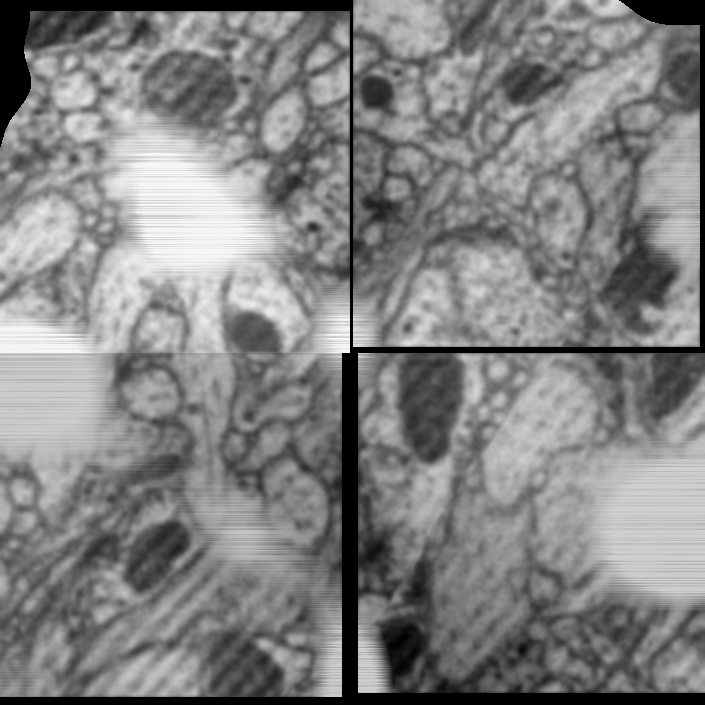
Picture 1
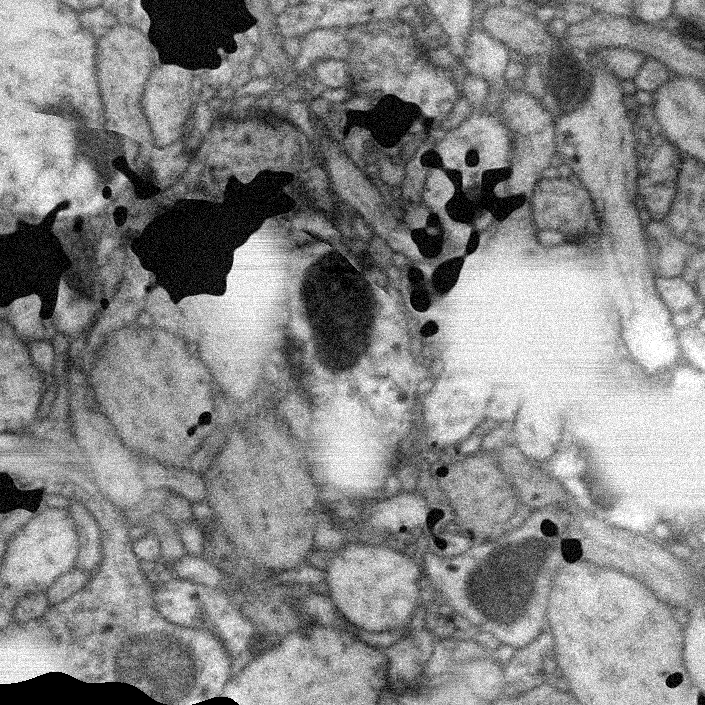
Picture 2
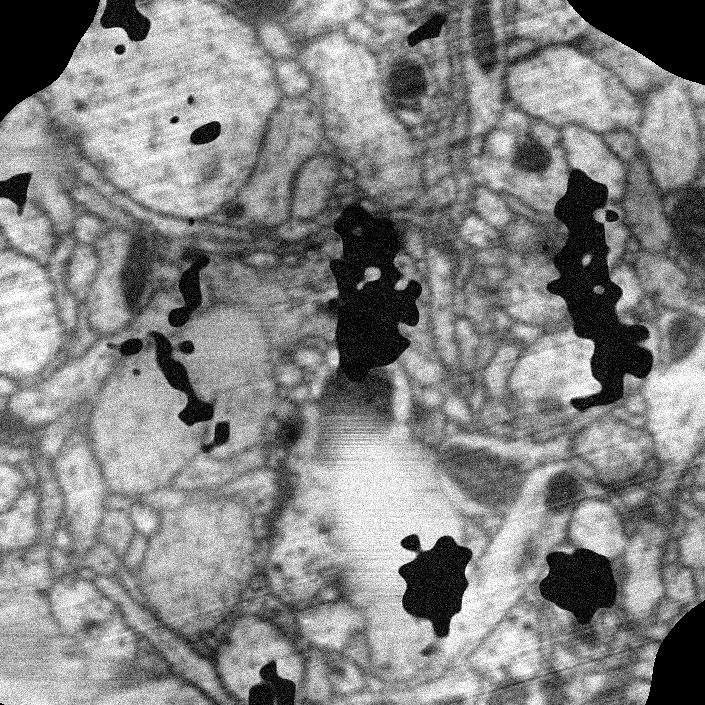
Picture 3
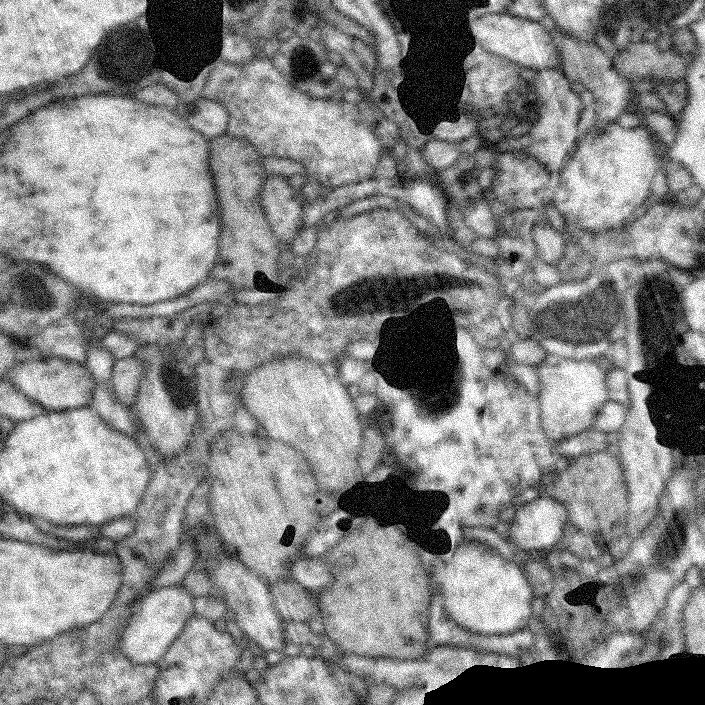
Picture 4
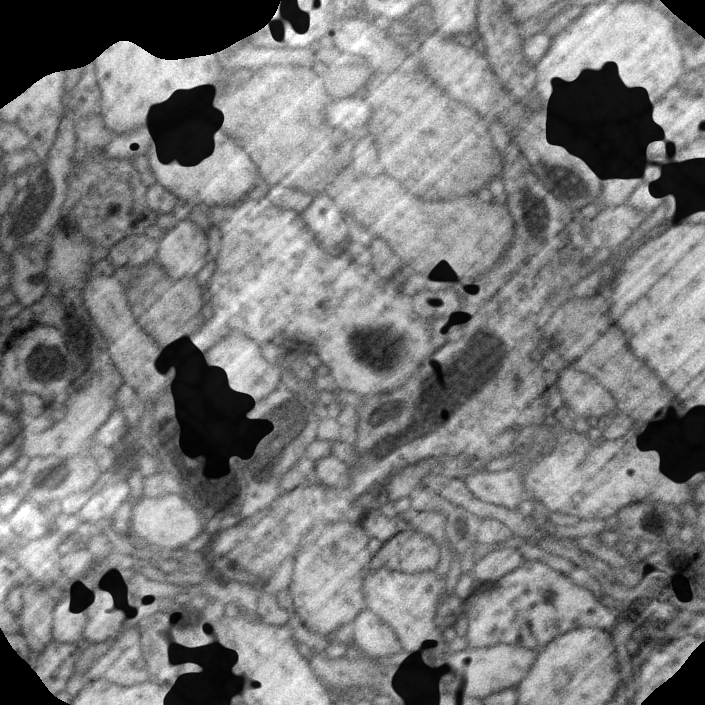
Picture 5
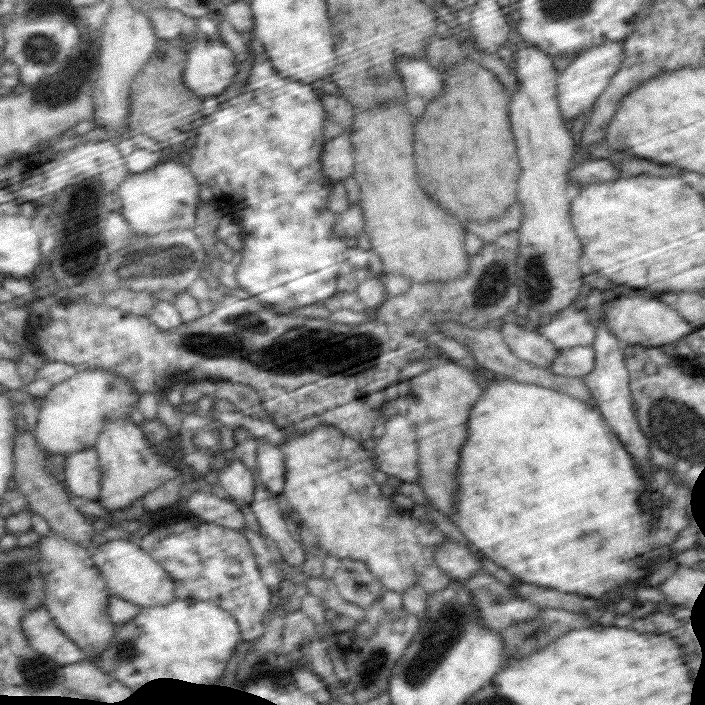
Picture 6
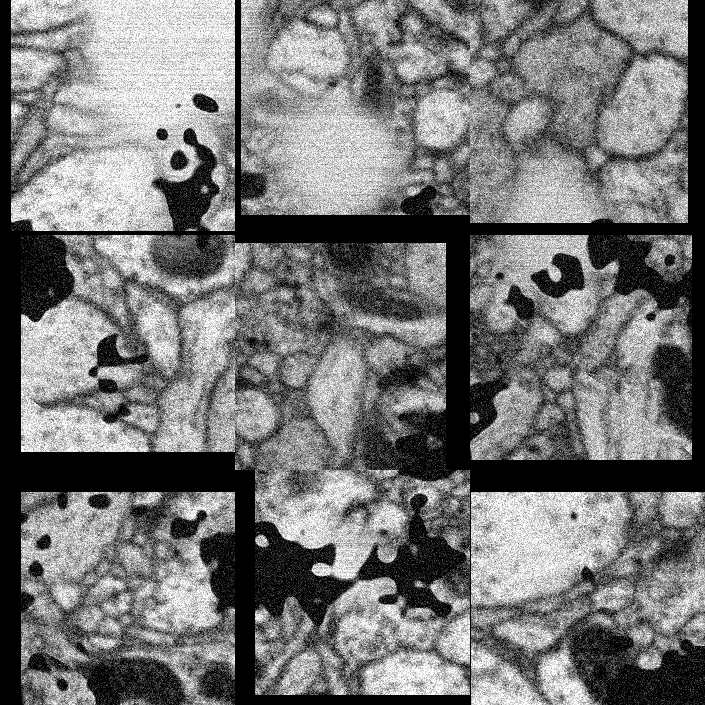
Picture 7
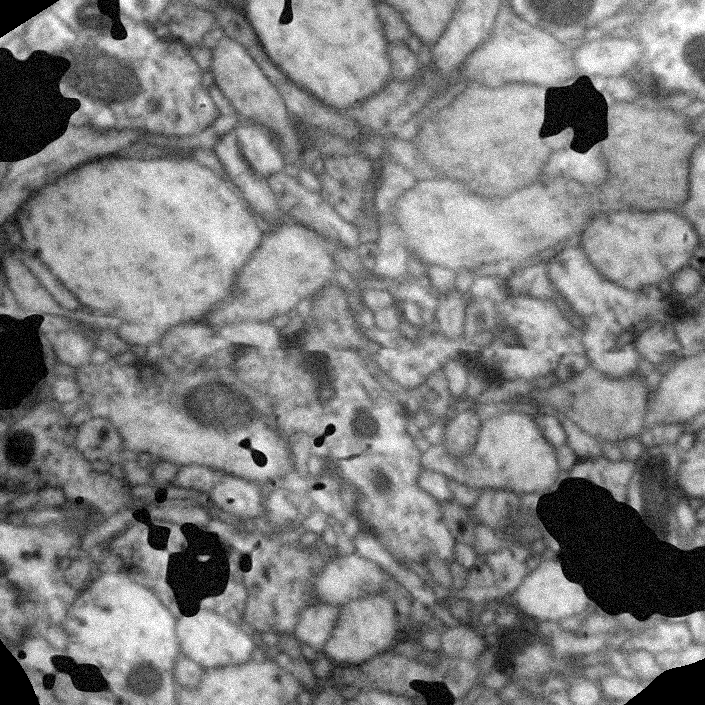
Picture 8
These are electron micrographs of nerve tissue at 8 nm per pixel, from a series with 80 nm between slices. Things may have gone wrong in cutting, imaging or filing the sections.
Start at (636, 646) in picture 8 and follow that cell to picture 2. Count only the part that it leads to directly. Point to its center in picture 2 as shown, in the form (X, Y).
(687, 383)

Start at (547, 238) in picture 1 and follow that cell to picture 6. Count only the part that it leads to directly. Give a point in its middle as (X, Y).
(396, 449)

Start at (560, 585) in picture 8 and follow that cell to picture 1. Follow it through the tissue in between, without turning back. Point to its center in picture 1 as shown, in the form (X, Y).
(153, 394)

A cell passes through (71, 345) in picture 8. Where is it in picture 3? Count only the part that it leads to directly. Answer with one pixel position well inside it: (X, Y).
(293, 81)

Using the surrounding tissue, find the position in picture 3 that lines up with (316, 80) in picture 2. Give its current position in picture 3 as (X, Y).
(459, 227)

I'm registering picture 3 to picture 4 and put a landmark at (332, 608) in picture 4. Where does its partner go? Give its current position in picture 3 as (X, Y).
(151, 567)

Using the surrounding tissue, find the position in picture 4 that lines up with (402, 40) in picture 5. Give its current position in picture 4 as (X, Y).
(234, 610)

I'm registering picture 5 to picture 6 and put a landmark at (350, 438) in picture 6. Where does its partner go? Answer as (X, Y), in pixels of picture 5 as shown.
(537, 419)

